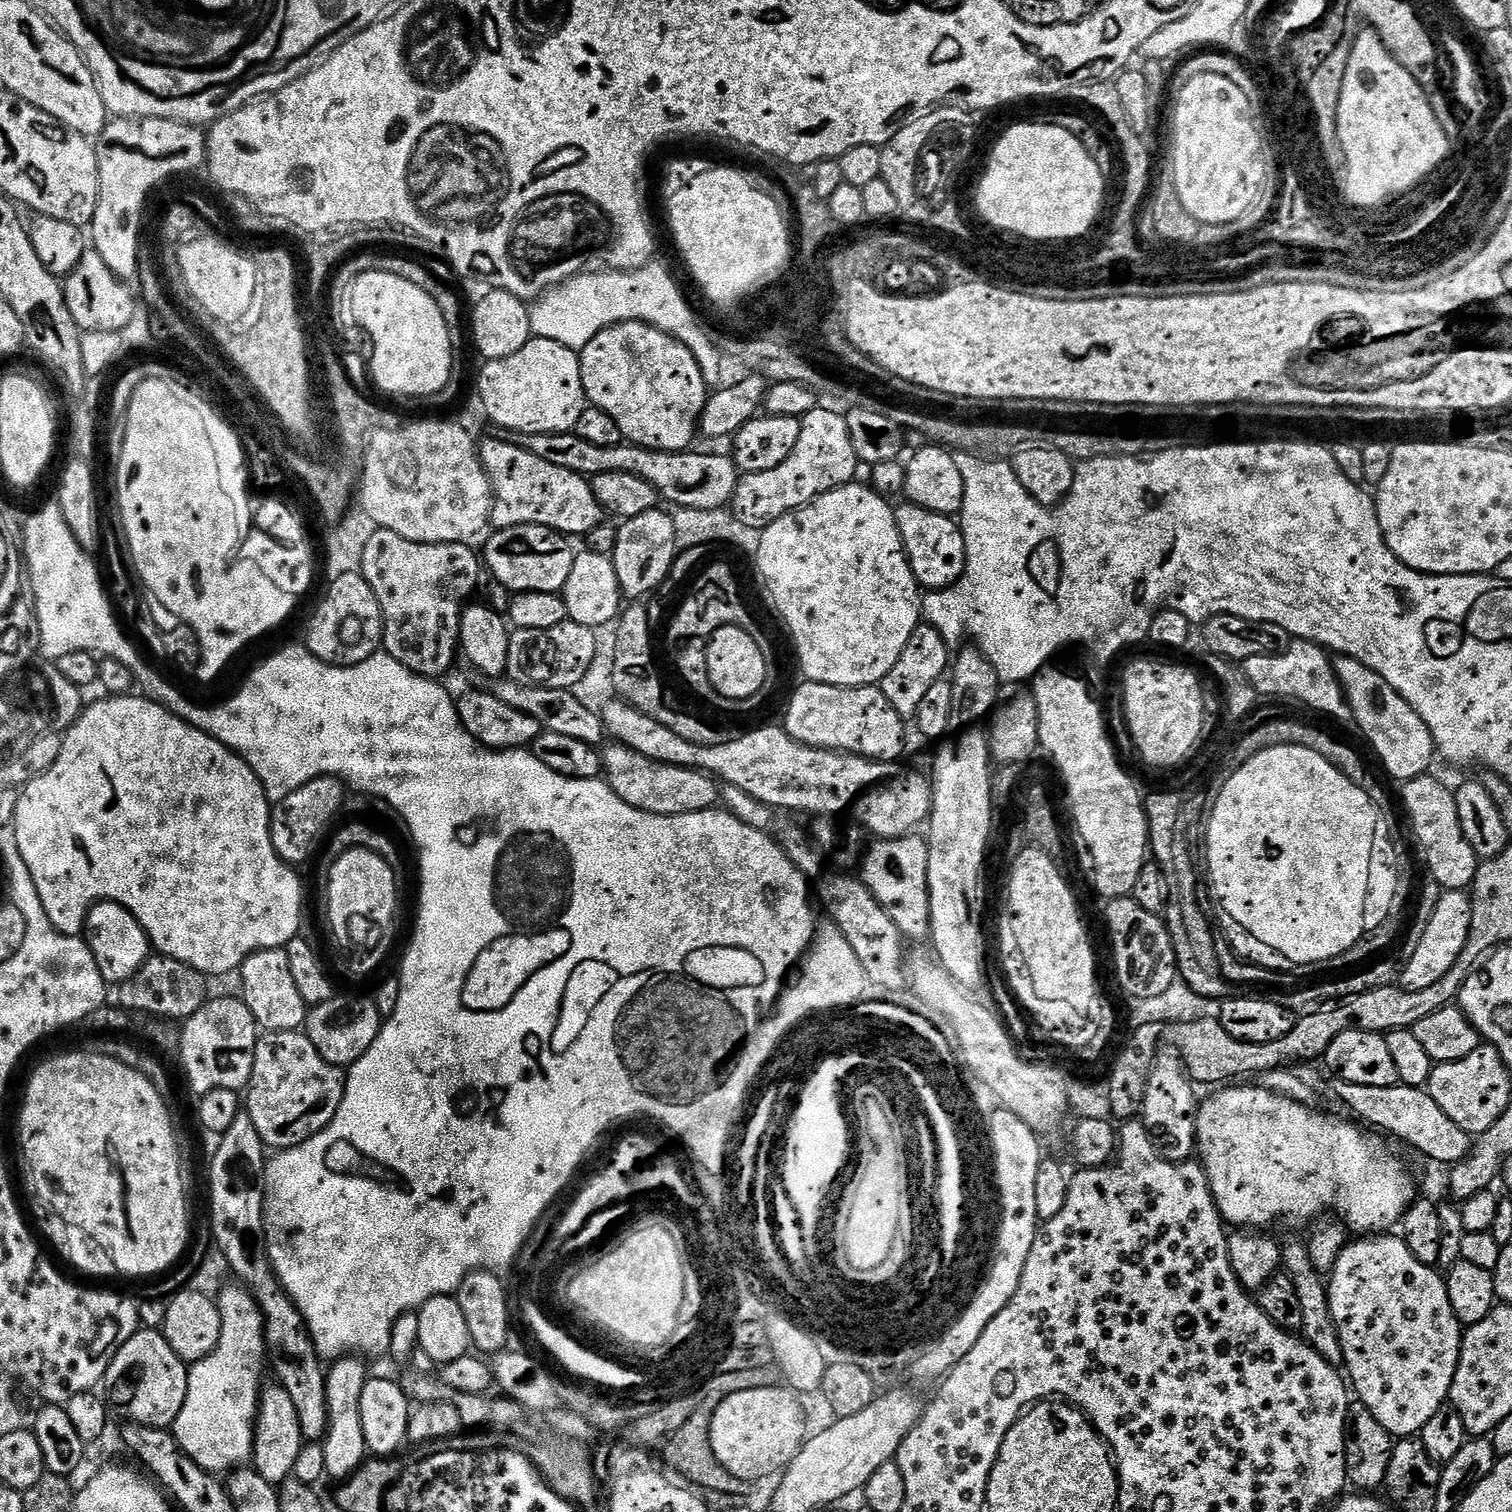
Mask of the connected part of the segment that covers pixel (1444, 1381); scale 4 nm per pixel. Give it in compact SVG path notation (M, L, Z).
M1372 1234L1353 1240L1353 1244L1345 1243L1326 1284L1342 1342L1343 1367L1355 1399L1386 1426L1388 1433L1394 1438L1412 1438L1449 1399L1460 1361L1462 1325L1450 1306L1445 1277L1433 1265L1418 1262L1399 1235Z

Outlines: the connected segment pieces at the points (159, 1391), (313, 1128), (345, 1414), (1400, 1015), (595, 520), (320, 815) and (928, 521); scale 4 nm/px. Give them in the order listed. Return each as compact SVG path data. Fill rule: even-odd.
M137 1330L114 1354L114 1362L110 1362L110 1370L104 1375L102 1392L107 1403L125 1416L125 1421L168 1430L178 1418L182 1402L186 1402L188 1369L189 1365L170 1350L163 1331Z
M303 1031L264 1032L256 1041L254 1070L246 1089L246 1111L265 1146L293 1148L323 1130L344 1097L345 1073L326 1062Z
M349 1354L333 1363L326 1372L326 1410L328 1411L328 1430L324 1437L323 1454L326 1461L327 1477L334 1477L338 1482L349 1478L363 1464L368 1451L365 1446L365 1434L362 1431L362 1390L370 1379L370 1372L359 1355Z
M1463 956L1442 978L1434 982L1433 986L1426 987L1425 990L1407 991L1405 988L1392 985L1351 997L1344 1002L1346 1005L1346 1026L1360 1031L1381 1034L1388 1033L1388 1030L1410 1030L1427 1015L1432 1014L1435 1010L1449 1007L1457 999L1463 982L1469 976L1469 968L1470 962L1467 957Z
M481 439L478 451L484 472L492 484L490 524L493 529L537 524L563 532L569 538L583 538L590 530L605 523L604 507L594 498L591 483L585 477L545 462L516 442L507 444L504 440Z
M323 776L302 785L294 794L275 801L272 809L272 841L278 855L293 866L301 866L312 856L312 851L320 844L324 831L333 827L332 819L344 804L346 788L335 776Z
M901 504L896 508L896 525L908 555L908 565L921 589L939 590L957 584L966 566L966 546L959 523L953 517L934 514L917 504Z

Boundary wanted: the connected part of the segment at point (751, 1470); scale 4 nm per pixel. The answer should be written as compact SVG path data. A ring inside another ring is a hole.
M788 1386L730 1394L730 1398L723 1400L714 1410L708 1431L718 1462L722 1462L734 1478L749 1482L783 1473L788 1463L800 1453L800 1447L810 1432L799 1399L801 1397Z

